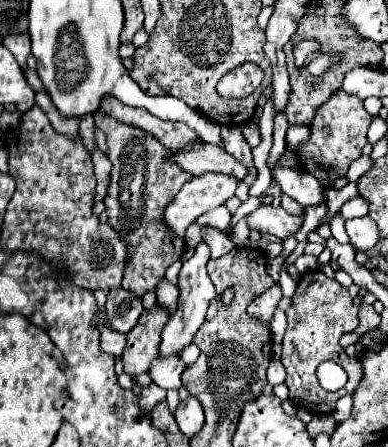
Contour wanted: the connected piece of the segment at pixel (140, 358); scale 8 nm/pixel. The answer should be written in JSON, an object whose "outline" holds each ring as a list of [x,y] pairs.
{"outline":[[[163,306],[153,310],[143,310],[137,328],[127,334],[127,346],[123,352],[125,374],[139,376],[149,372],[149,364],[159,356],[161,330],[169,320],[169,312]]]}

